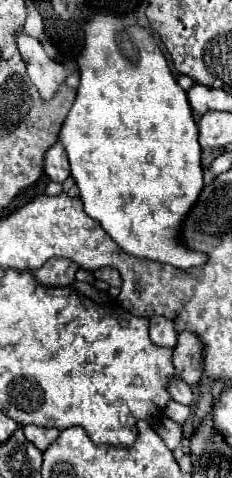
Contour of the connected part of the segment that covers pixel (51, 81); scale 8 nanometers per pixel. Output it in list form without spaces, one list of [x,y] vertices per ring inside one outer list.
[[[24,28],[16,32],[16,44],[22,58],[26,60],[30,80],[36,84],[40,96],[48,100],[50,96],[54,96],[56,88],[66,80],[70,68],[66,64],[58,64],[56,60],[48,58],[42,44],[36,38],[28,36]]]

